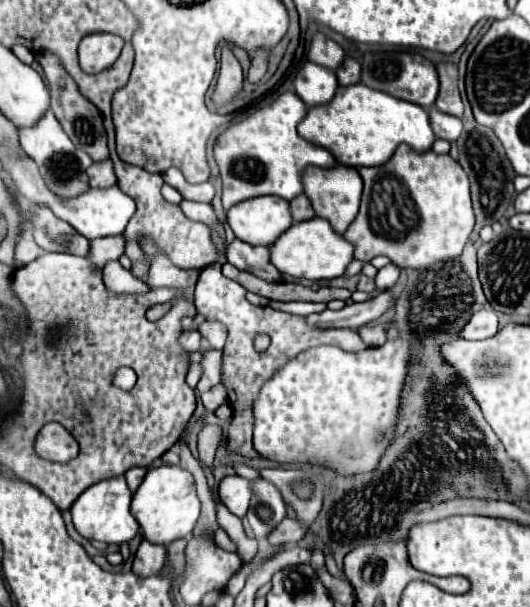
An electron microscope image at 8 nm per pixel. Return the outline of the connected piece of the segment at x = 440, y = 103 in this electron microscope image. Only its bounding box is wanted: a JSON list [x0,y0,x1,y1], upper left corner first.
[435,63,463,117]

